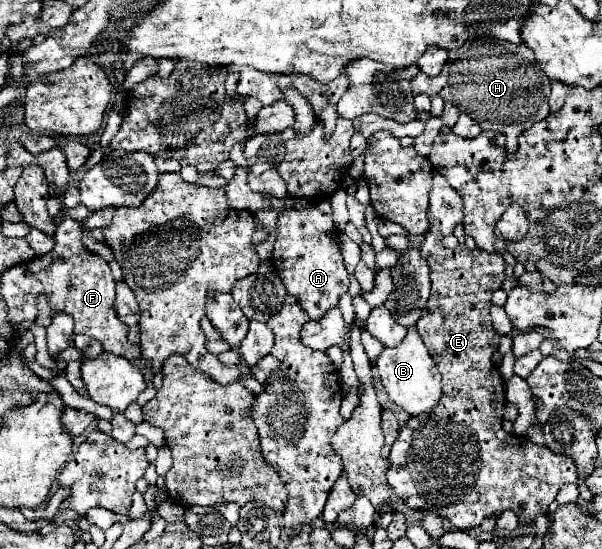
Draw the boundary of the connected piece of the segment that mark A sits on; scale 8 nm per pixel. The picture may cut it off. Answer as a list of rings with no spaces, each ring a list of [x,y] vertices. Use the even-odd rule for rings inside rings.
[[[311,201],[311,207],[285,209],[277,219],[279,237],[273,247],[273,265],[283,279],[285,289],[295,295],[311,319],[323,317],[329,309],[337,307],[337,301],[349,287],[349,273],[343,265],[343,255],[337,243],[337,229],[331,215],[319,211],[317,203]]]

